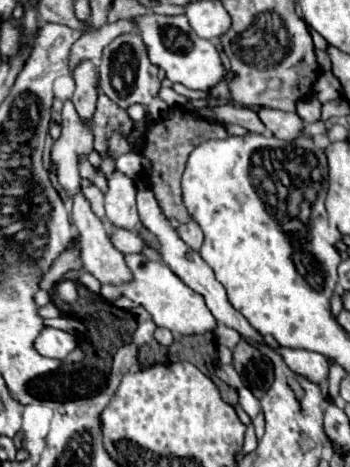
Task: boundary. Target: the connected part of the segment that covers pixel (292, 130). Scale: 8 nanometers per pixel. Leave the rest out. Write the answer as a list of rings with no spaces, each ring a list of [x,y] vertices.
[[[260,108],[258,114],[260,114],[260,120],[264,122],[264,126],[280,140],[294,140],[304,130],[302,118],[294,112],[282,112],[282,110],[274,110],[274,108]]]

